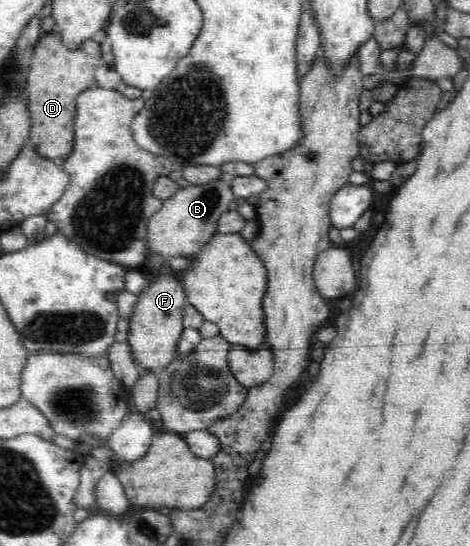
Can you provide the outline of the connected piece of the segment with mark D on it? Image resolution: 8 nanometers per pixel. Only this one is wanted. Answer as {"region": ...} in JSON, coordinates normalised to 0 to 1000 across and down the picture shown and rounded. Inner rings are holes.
{"region":[[[109,57],[81,73],[53,141],[53,167],[66,222],[64,258],[57,262],[83,286],[130,299],[151,282],[162,183],[179,165],[206,158],[200,132],[215,112],[213,82],[196,71],[181,73],[160,93],[143,90],[119,59]]]}

